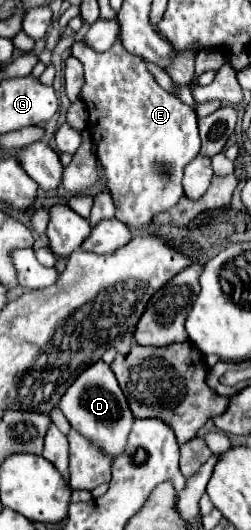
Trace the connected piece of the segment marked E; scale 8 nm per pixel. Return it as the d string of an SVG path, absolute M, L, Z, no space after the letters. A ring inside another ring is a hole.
M83 40L71 46L71 54L79 58L85 68L85 82L81 86L81 98L89 112L89 132L95 142L97 160L101 162L103 174L107 178L107 188L115 202L115 218L127 228L137 230L149 226L159 212L171 210L183 196L183 170L199 154L201 140L197 134L197 114L191 106L167 94L147 70L139 56L129 54L121 42L115 42L109 50L97 52L89 48Z

